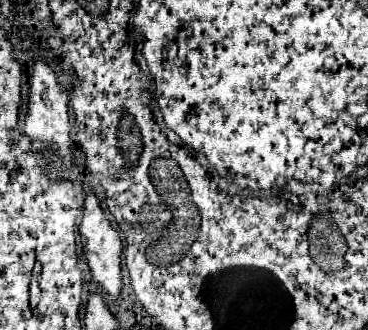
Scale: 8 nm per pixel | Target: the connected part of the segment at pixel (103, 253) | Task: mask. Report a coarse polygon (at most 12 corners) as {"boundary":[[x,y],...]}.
{"boundary":[[93,193],[79,233],[93,279],[121,299],[123,245]]}

